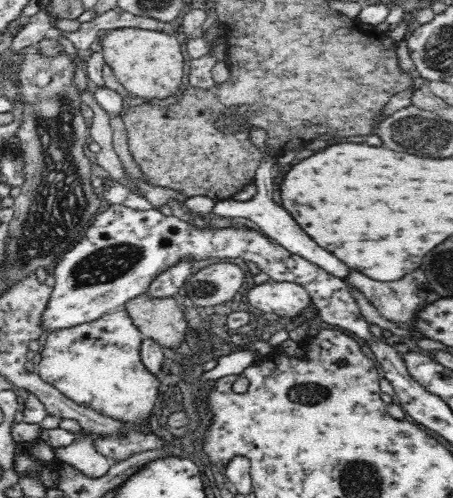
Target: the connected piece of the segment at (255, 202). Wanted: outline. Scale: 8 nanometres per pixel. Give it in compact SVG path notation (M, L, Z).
M250 127L249 141L253 143L260 151L262 151L261 159L259 165L257 166L255 176L255 186L258 188L258 193L249 202L238 202L232 198L226 201L216 201L213 213L216 217L244 217L248 218L254 223L258 224L262 229L262 232L273 240L277 242L278 245L282 246L284 249L288 250L290 253L305 258L306 260L313 262L316 266L328 271L330 274L334 274L336 278L344 279L348 270L348 266L344 262L340 262L338 258L334 258L332 254L328 254L326 250L322 250L306 232L300 230L300 226L292 220L292 216L274 204L272 200L272 194L274 194L274 186L272 186L272 168L276 164L276 154L274 151L266 145L266 140L268 140L268 134L266 134L266 129L262 127Z

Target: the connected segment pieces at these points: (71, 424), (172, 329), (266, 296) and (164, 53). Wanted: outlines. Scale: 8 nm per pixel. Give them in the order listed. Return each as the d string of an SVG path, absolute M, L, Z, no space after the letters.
M72 418L64 419L60 427L66 429L66 431L76 433L78 440L70 446L55 448L54 458L76 468L86 477L100 478L100 476L106 474L112 462L96 452L96 446L92 446L89 438L83 434L80 422Z
M148 289L129 298L121 308L126 311L143 339L175 347L184 339L186 320L174 297L154 297Z
M272 281L255 284L246 294L249 308L276 313L289 320L299 315L311 302L308 293L295 282Z
M115 28L106 31L99 41L105 64L112 68L120 84L135 96L164 98L176 92L184 76L180 42L168 33L141 28Z

